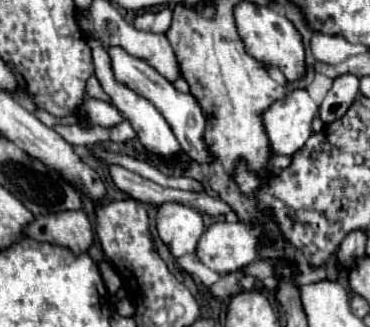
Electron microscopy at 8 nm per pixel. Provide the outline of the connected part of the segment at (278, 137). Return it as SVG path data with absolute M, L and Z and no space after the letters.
M293 90L263 114L265 130L275 154L295 154L311 136L311 122L319 106L307 90Z

